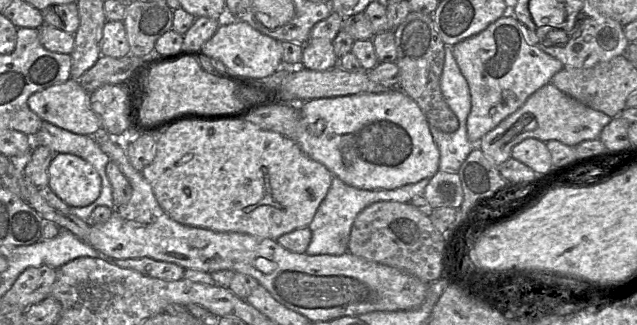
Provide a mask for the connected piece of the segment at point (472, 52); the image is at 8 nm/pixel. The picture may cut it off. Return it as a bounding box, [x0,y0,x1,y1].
[452,16,564,145]

